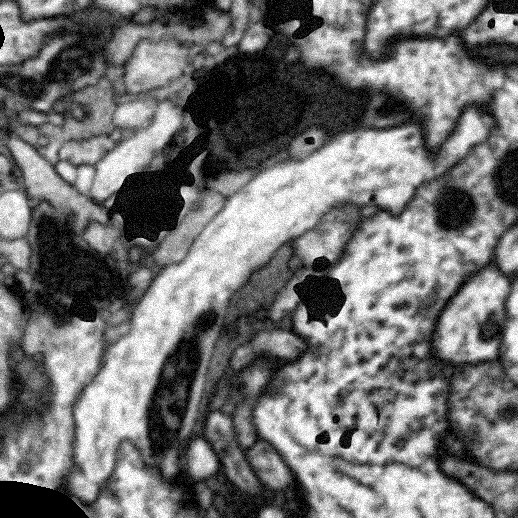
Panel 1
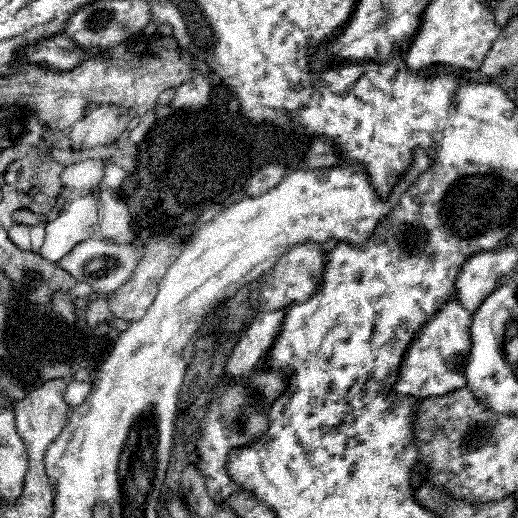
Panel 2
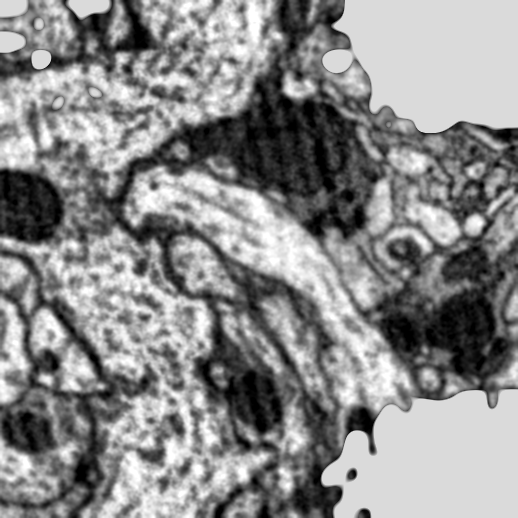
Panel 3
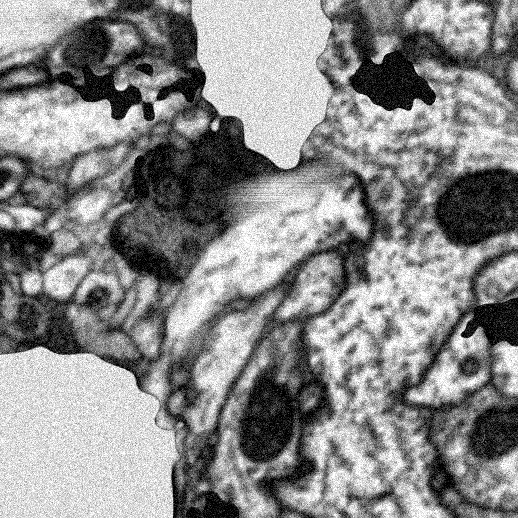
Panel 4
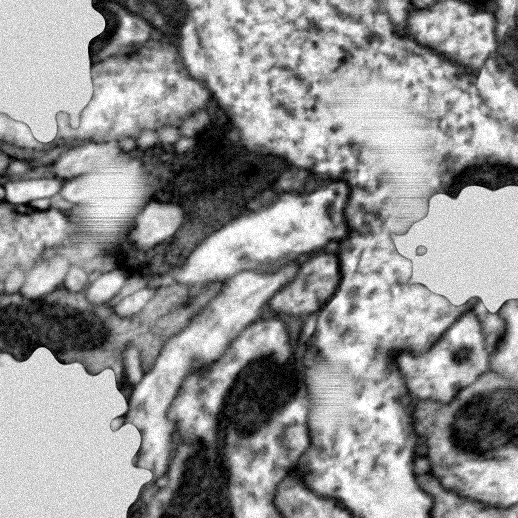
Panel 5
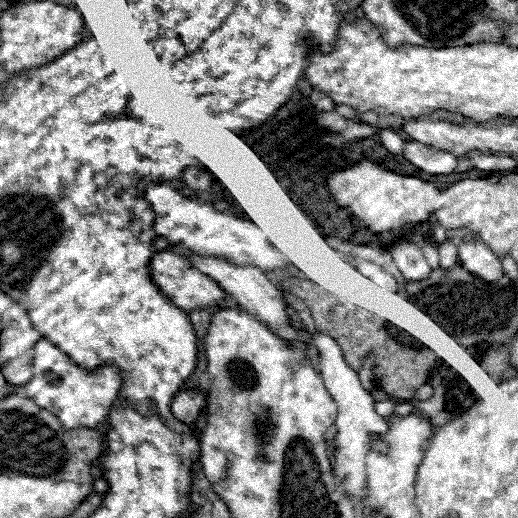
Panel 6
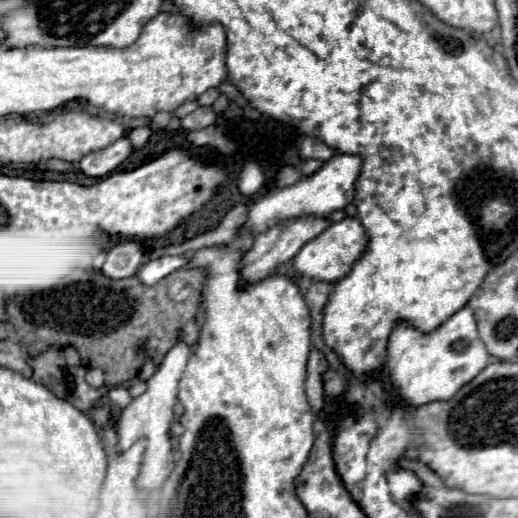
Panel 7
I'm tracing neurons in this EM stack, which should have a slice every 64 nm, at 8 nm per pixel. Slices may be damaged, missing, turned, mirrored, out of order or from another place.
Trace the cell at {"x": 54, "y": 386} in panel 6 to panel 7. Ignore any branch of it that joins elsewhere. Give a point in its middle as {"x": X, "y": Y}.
{"x": 424, "y": 368}

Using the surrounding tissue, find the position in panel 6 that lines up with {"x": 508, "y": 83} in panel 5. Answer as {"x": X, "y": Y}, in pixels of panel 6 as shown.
{"x": 3, "y": 111}

